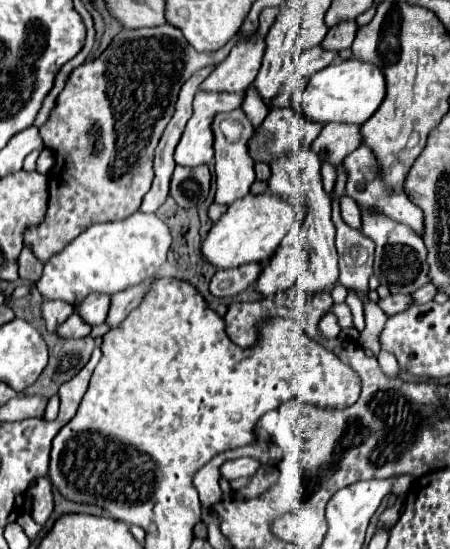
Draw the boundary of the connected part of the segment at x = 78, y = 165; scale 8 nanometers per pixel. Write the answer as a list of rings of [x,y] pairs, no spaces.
[[[168,23],[160,27],[144,27],[134,31],[124,29],[112,39],[112,43],[100,57],[86,61],[68,75],[66,87],[58,95],[48,121],[40,127],[44,147],[54,153],[56,163],[48,173],[48,209],[44,221],[24,231],[24,243],[32,249],[38,261],[46,263],[80,233],[84,233],[90,225],[126,219],[128,215],[140,209],[142,199],[154,179],[154,151],[172,117],[180,87],[186,83],[186,79],[192,77],[194,71],[206,65],[218,65],[226,59],[226,55],[238,41],[252,38],[254,34],[249,37],[236,36],[237,38],[233,37],[222,49],[214,53],[198,53],[184,39],[180,29]]]

